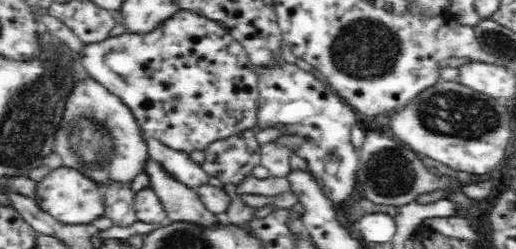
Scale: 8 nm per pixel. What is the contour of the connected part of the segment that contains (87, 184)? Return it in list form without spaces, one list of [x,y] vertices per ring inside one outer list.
[[[61,166],[51,170],[50,174],[39,181],[37,193],[31,197],[36,200],[38,206],[43,208],[53,218],[65,224],[87,224],[105,214],[104,188],[99,181],[84,174],[78,168]]]

